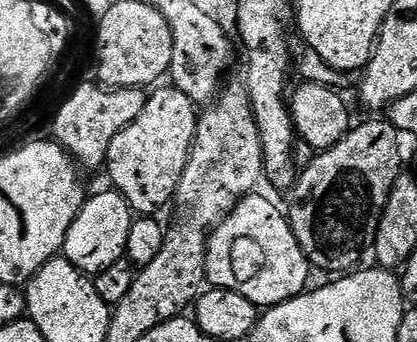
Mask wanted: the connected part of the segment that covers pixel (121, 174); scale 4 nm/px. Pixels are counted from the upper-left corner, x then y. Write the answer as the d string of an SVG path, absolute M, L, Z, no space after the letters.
M173 85L161 87L147 98L140 117L112 137L104 164L104 171L114 182L113 190L125 197L131 212L138 217L157 216L157 211L173 204L198 128L196 104Z

